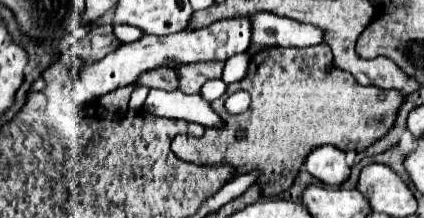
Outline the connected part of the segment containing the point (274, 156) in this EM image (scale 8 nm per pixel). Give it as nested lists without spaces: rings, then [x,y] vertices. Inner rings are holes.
[[[327,44],[307,48],[265,48],[257,52],[251,56],[247,76],[235,84],[229,84],[227,92],[211,104],[211,108],[221,116],[223,126],[205,128],[205,134],[200,139],[186,134],[177,135],[171,144],[174,154],[195,164],[229,164],[235,168],[235,178],[257,170],[259,178],[255,184],[261,186],[261,194],[275,196],[293,184],[303,160],[313,148],[321,144],[333,144],[339,150],[355,152],[369,148],[393,126],[395,114],[403,102],[403,94],[399,90],[361,86],[351,74],[341,72],[339,68],[331,68],[331,56],[333,54]],[[235,90],[247,90],[251,94],[251,106],[243,114],[227,114],[223,108],[225,98]]]

